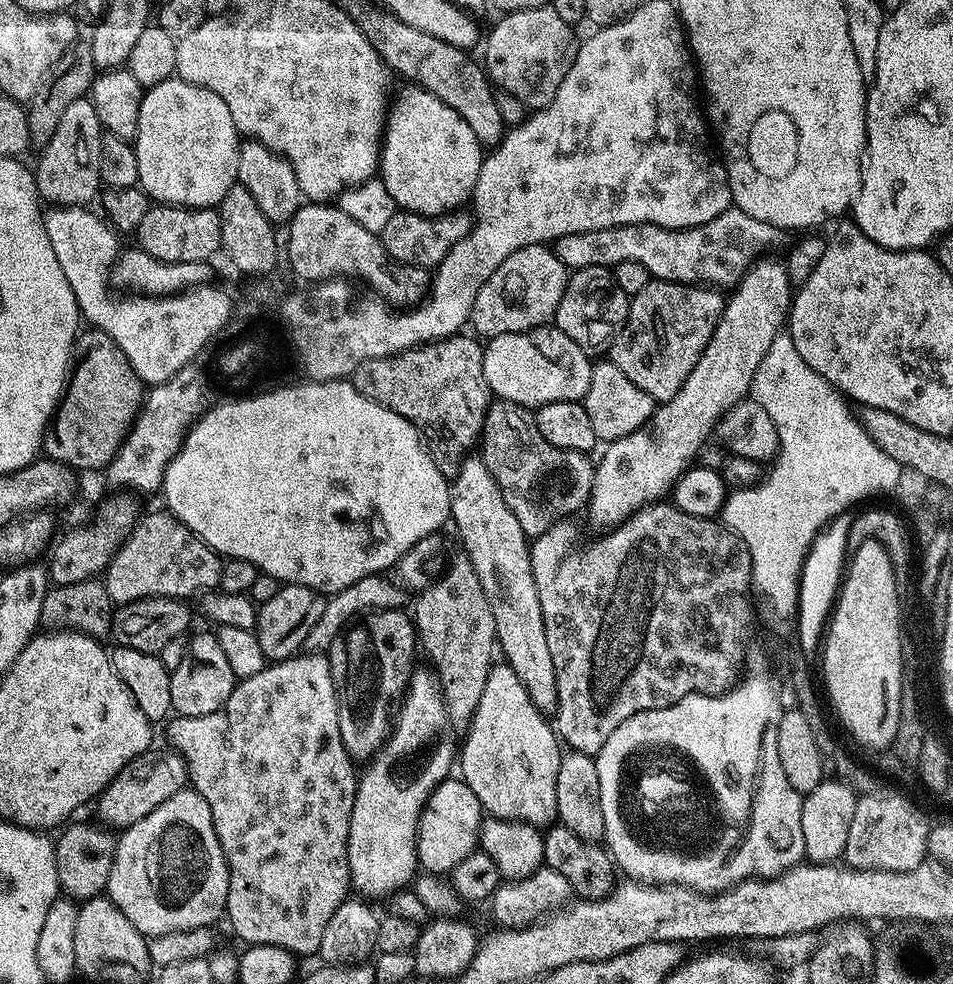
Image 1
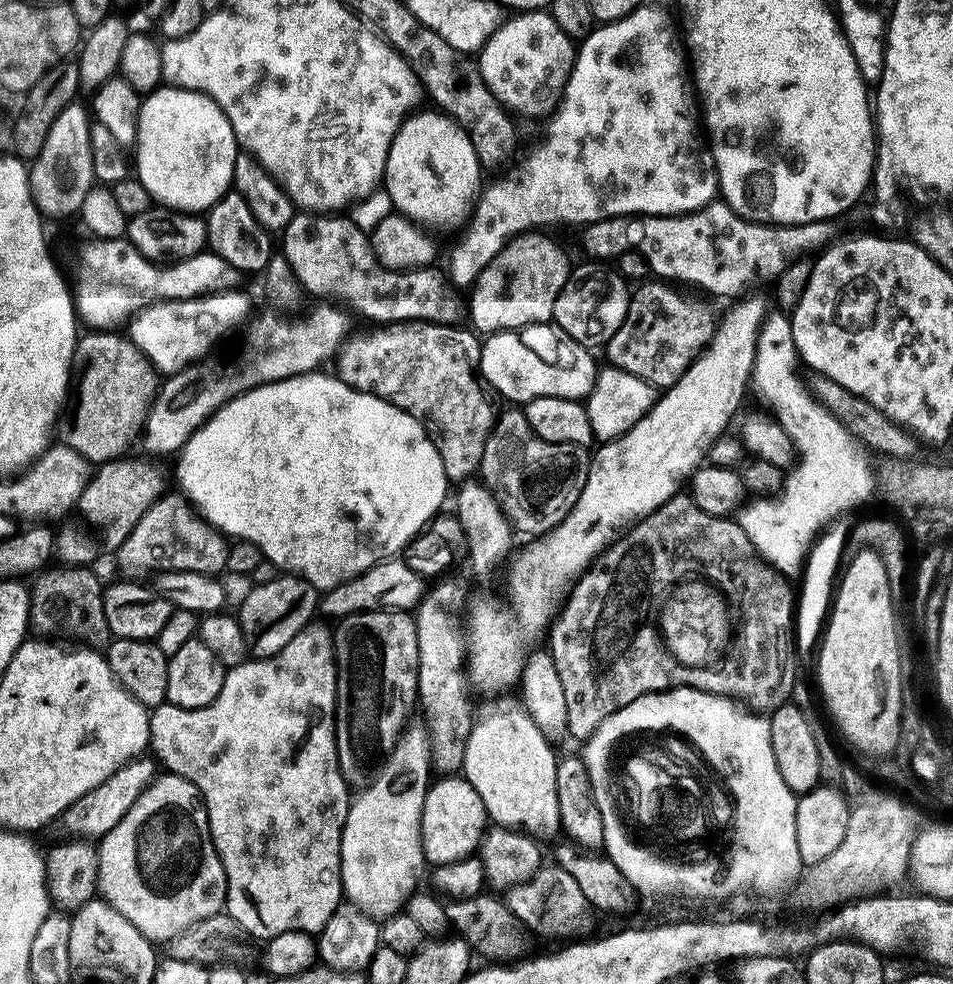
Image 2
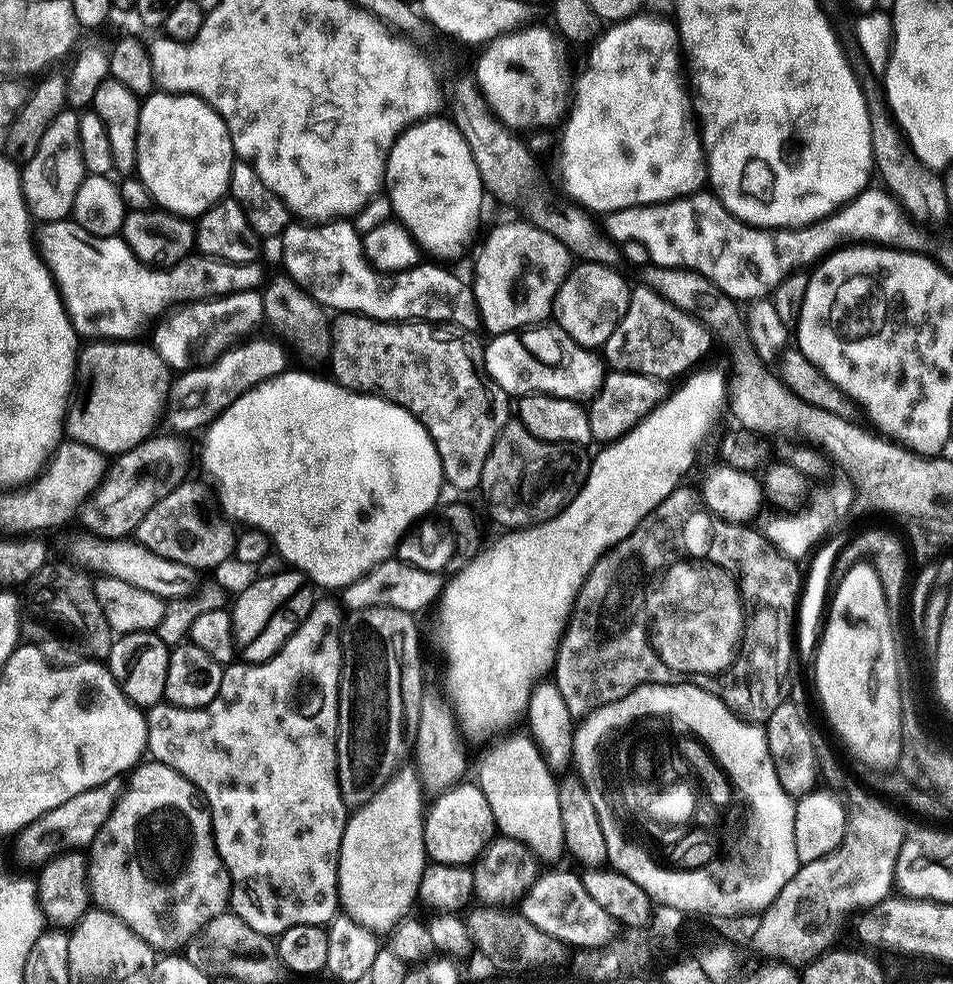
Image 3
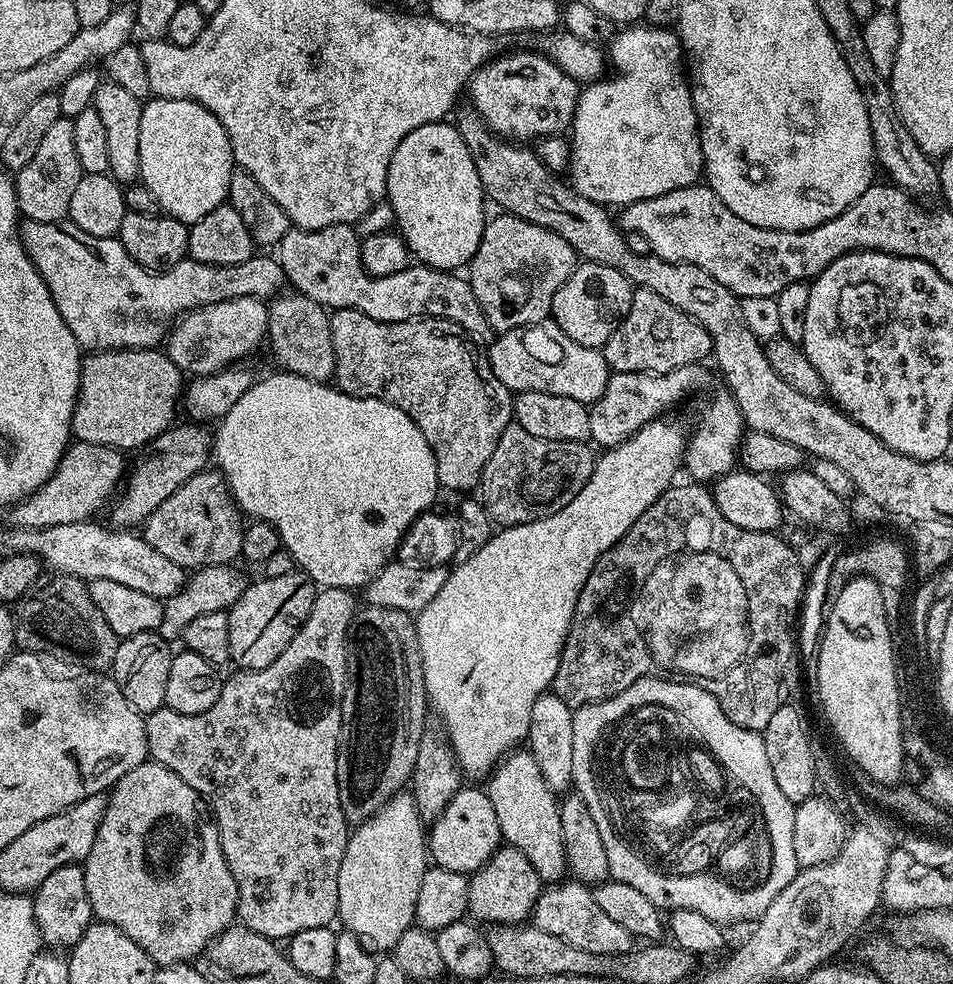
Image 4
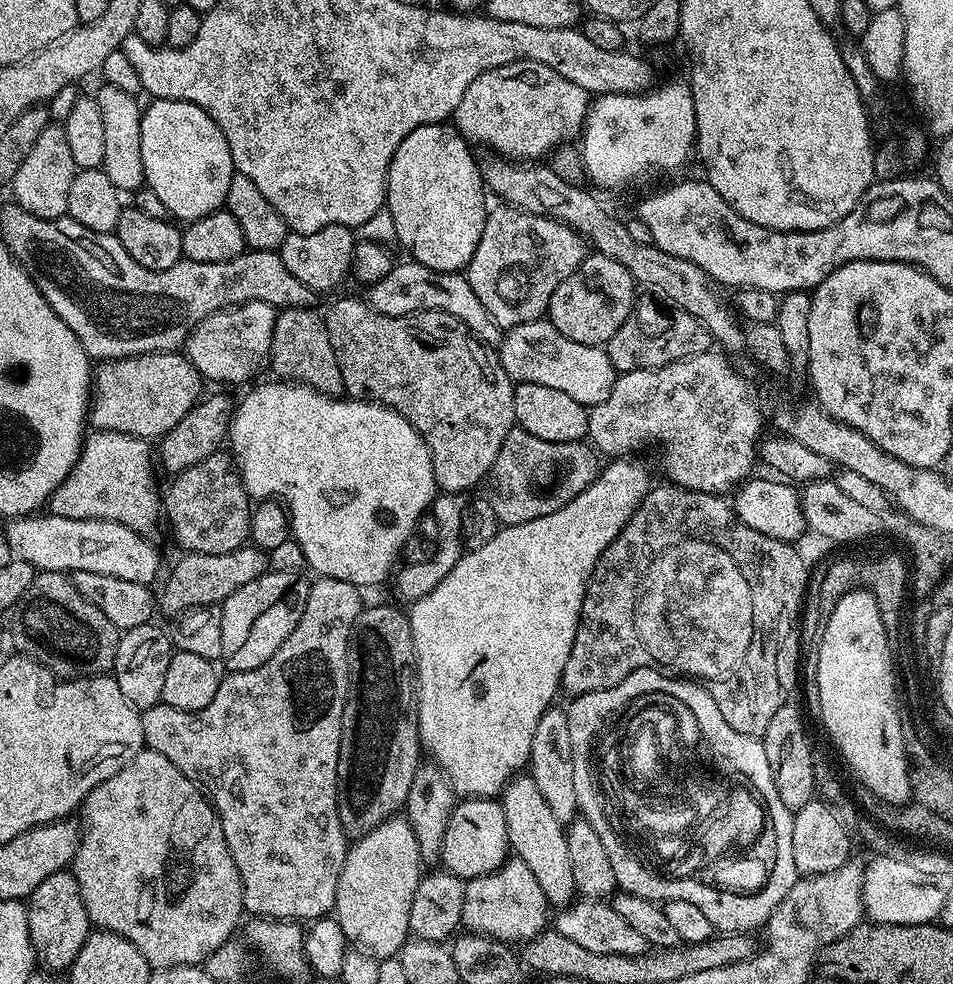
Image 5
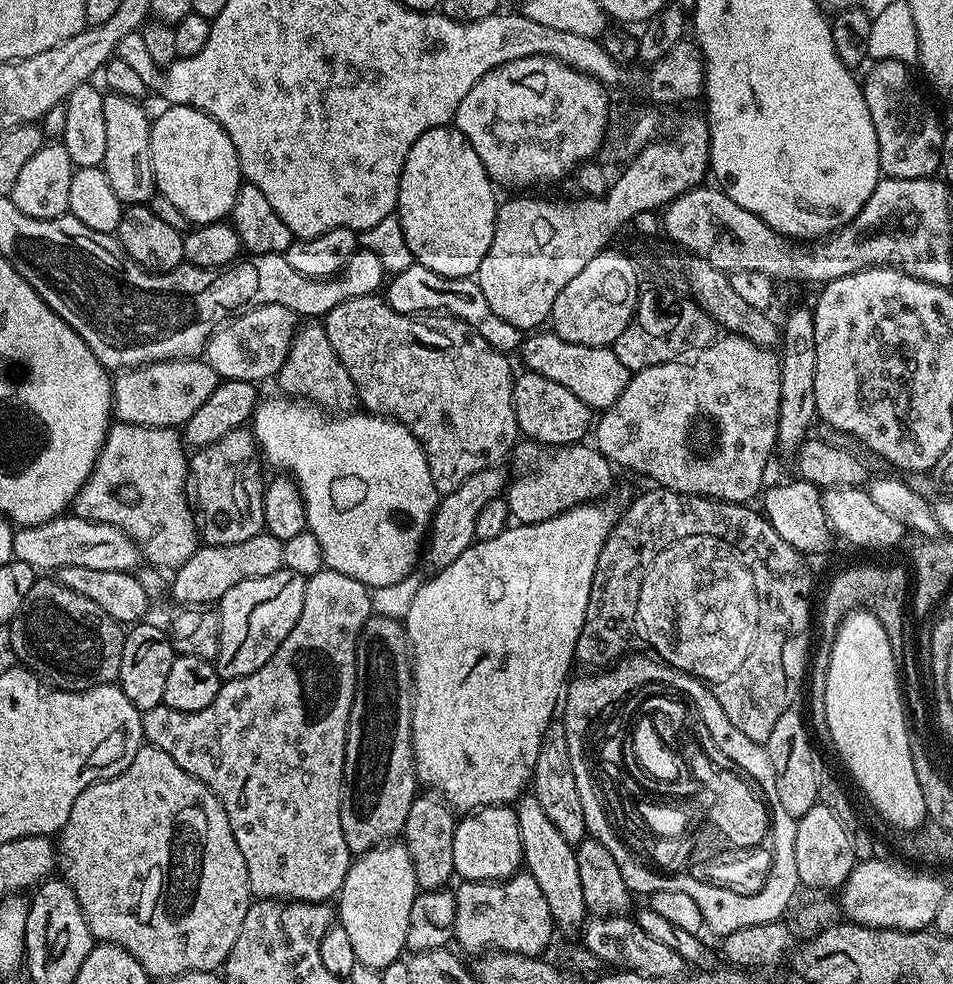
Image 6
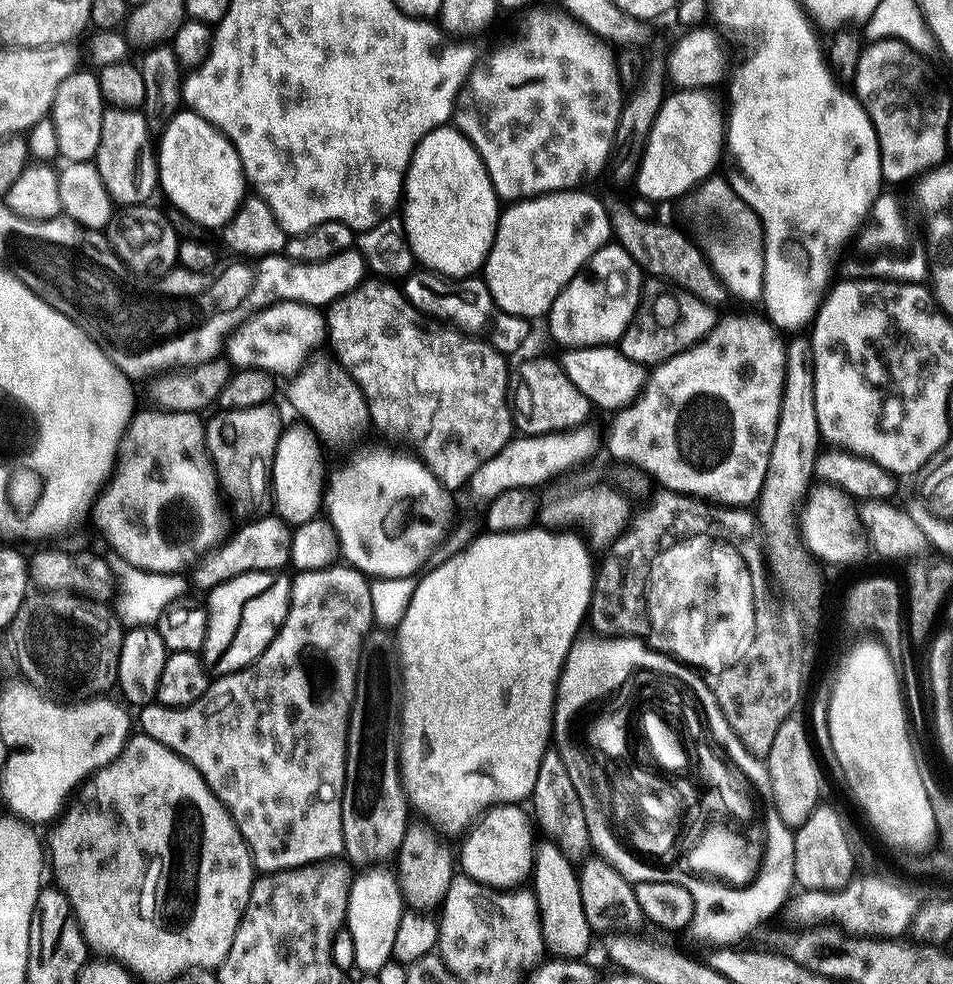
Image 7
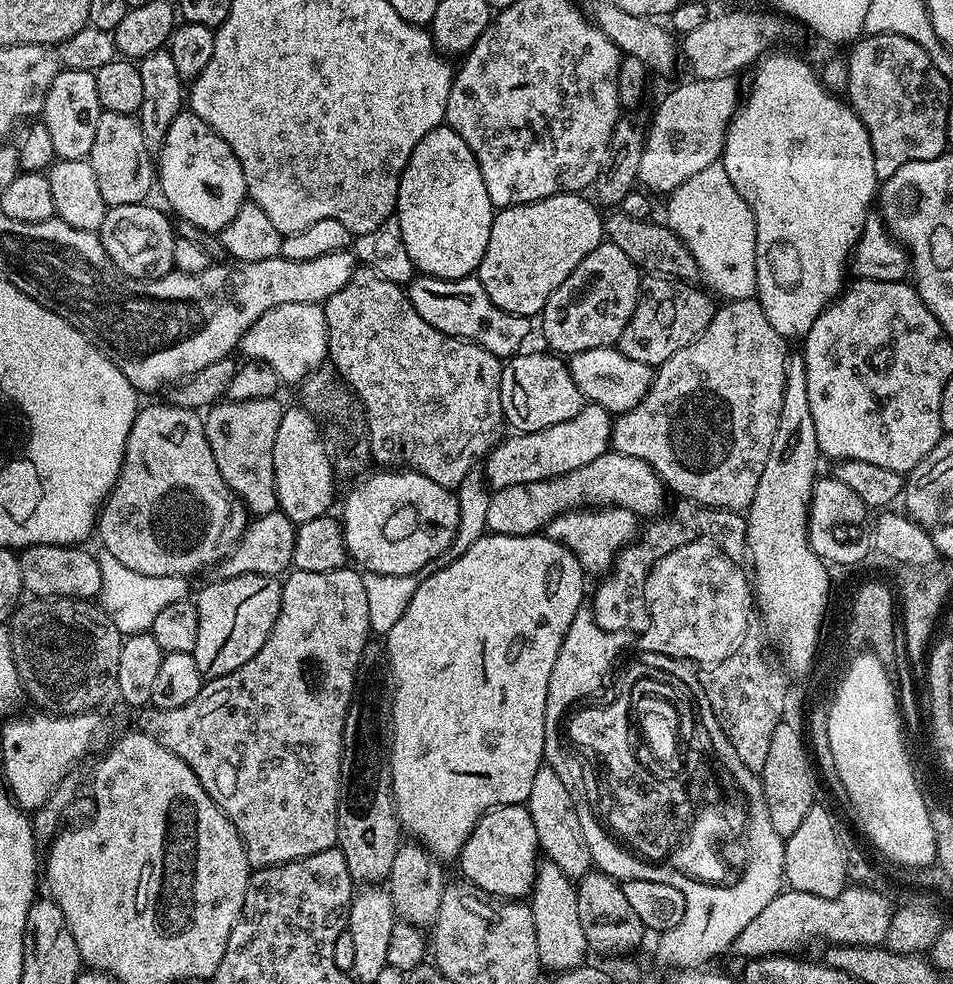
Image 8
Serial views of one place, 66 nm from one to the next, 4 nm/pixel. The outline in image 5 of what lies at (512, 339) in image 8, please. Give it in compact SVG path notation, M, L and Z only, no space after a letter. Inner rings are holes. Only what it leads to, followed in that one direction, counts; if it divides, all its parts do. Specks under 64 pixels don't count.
M397 263L390 270L390 274L386 274L386 278L382 278L382 282L373 284L367 289L366 294L374 294L374 298L366 298L373 308L378 311L388 310L388 316L400 316L400 310L414 304L414 294L442 294L440 302L446 306L446 310L450 310L450 317L452 317L452 310L456 310L458 320L466 325L469 332L477 340L488 346L499 345L502 339L500 324L494 322L490 310L486 310L486 306L482 306L482 301L478 299L478 294L474 294L467 275L460 272L439 272L439 274L434 274L434 269L427 268L424 264L407 263ZM420 282L428 282L426 288L424 288L426 292L420 292L422 290Z

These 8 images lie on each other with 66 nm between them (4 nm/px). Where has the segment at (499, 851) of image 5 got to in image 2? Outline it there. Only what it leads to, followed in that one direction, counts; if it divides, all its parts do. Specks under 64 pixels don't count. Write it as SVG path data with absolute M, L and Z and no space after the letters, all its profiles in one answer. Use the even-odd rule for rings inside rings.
M448 774L435 784L436 781L425 794L425 806L420 815L420 841L425 861L439 866L473 855L484 838L489 818L478 790L474 790L463 775Z

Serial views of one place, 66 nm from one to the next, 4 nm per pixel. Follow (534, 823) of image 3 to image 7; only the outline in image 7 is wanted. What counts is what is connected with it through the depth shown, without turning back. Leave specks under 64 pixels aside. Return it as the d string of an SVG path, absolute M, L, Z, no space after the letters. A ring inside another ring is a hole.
M551 842L537 847L534 852L534 867L530 877L536 894L536 905L540 911L540 925L544 947L556 958L580 958L594 939L590 922L582 910L582 890L580 878L573 861L562 854L562 850Z

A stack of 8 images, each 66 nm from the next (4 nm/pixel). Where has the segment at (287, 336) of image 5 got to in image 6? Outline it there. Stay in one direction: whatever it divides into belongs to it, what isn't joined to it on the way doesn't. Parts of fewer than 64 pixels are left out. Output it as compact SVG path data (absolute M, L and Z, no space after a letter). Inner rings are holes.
M321 325L301 327L292 340L291 350L288 352L284 365L281 368L284 376L284 388L294 394L298 393L301 399L316 405L319 409L334 414L351 413L357 405L358 397L353 379L349 371L342 366L341 360L334 354L329 336Z

